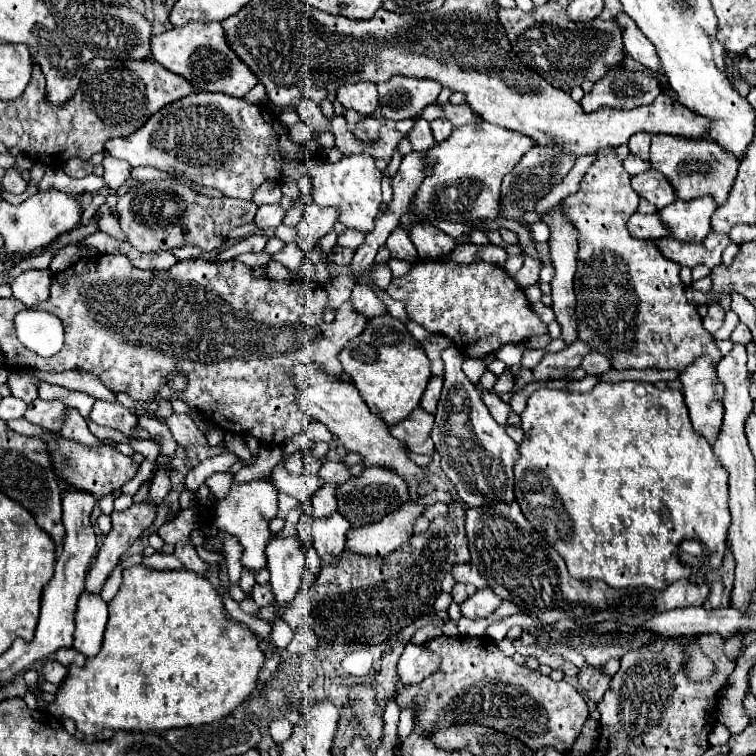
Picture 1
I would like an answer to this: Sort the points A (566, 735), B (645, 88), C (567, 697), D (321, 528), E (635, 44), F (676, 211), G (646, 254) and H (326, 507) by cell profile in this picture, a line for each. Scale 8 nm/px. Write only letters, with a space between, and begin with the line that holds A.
A C
B
D
E
F
G
H

